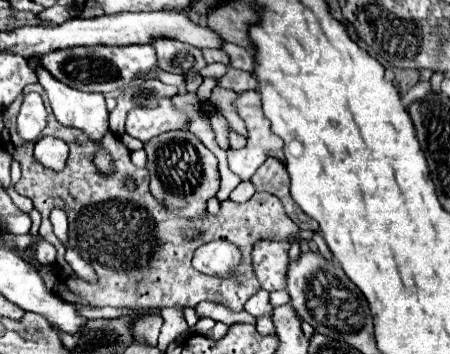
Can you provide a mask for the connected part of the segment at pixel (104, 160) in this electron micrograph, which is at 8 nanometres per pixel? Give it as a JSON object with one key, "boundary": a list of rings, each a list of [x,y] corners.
{"boundary":[[[98,150],[98,152],[94,154],[94,164],[96,164],[98,172],[102,172],[102,174],[110,174],[110,172],[114,170],[114,166],[112,166],[112,156],[110,156],[106,150]]]}

